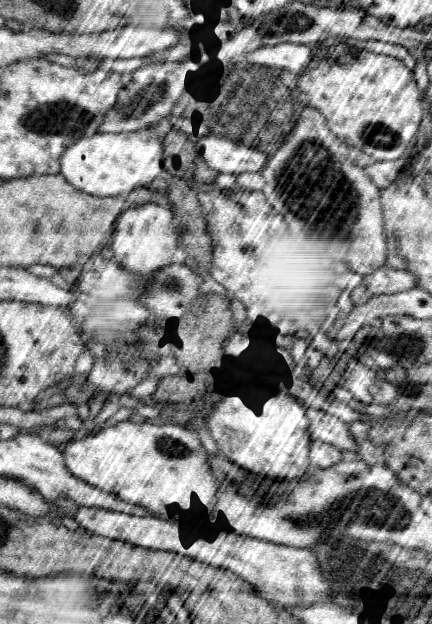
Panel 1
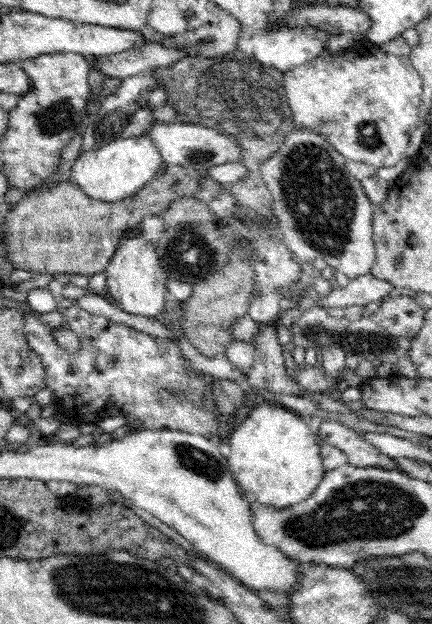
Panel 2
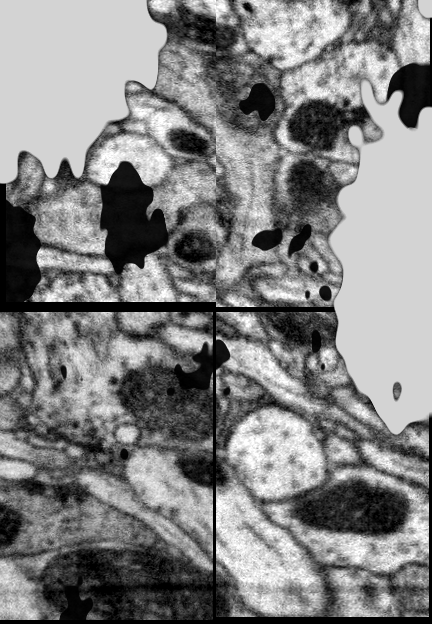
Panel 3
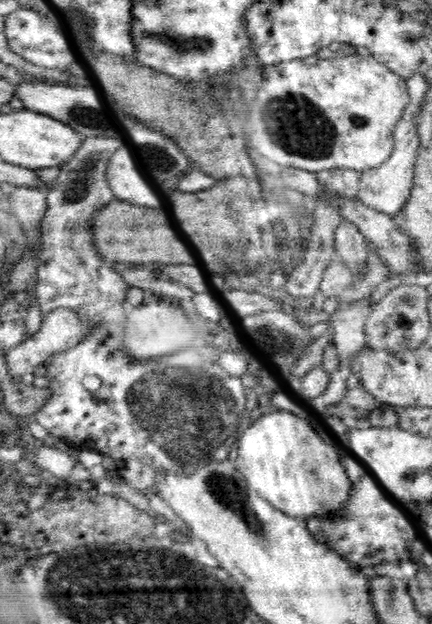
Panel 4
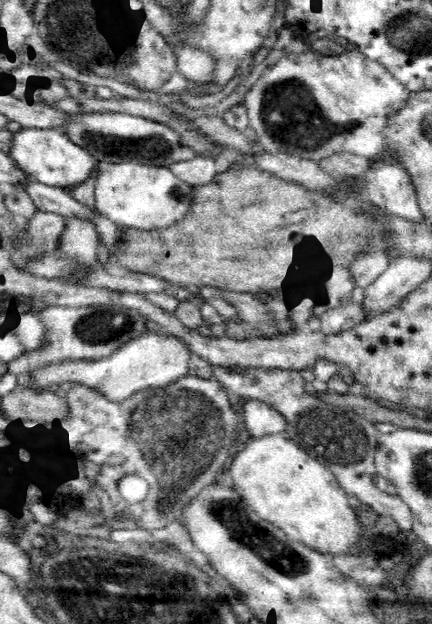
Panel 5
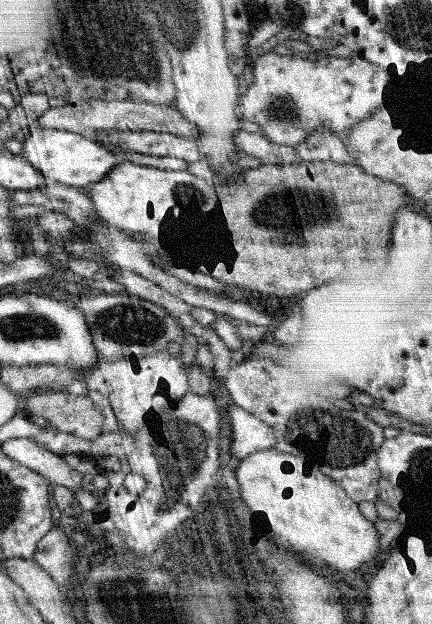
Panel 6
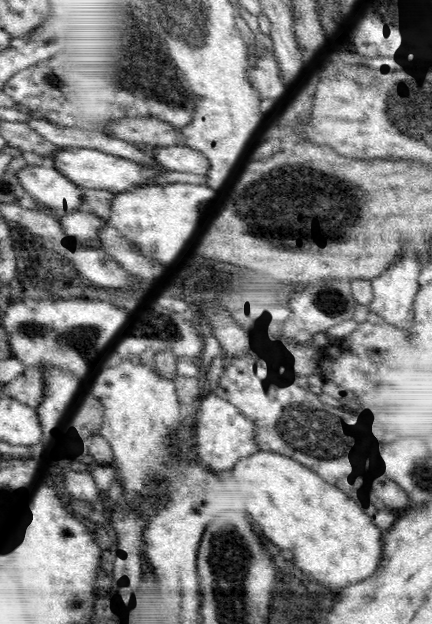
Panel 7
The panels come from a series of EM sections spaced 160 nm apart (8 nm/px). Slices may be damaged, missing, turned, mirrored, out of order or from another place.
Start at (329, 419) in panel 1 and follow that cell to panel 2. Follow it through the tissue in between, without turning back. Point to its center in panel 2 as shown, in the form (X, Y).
(359, 453)

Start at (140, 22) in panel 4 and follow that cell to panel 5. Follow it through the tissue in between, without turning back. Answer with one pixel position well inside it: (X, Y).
(245, 3)

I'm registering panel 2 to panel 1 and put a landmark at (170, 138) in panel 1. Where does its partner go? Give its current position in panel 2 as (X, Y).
(165, 135)

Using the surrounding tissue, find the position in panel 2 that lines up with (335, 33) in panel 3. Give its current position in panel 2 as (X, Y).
(338, 36)

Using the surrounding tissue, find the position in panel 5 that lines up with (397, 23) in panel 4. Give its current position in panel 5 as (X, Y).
(400, 24)

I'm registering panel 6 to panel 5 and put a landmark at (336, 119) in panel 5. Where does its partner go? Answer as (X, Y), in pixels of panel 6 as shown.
(338, 120)

